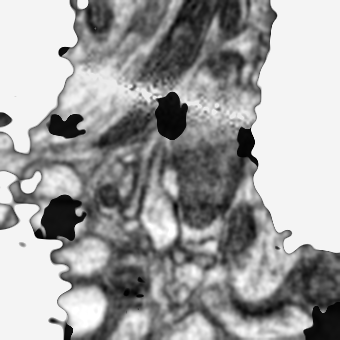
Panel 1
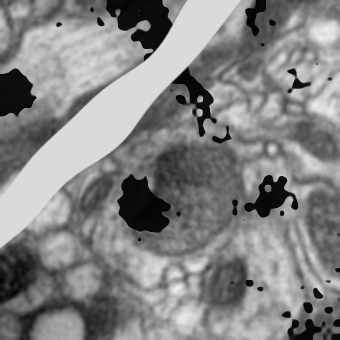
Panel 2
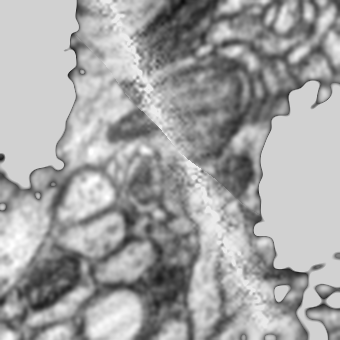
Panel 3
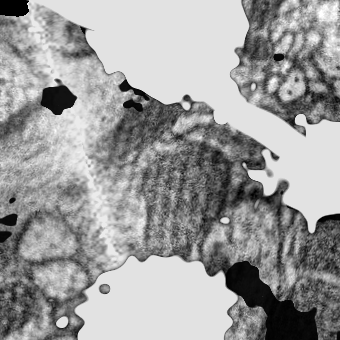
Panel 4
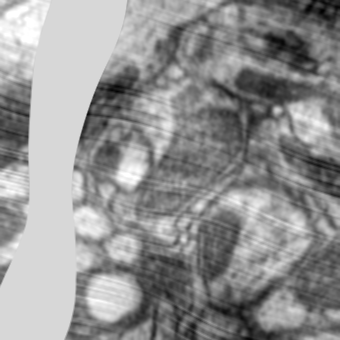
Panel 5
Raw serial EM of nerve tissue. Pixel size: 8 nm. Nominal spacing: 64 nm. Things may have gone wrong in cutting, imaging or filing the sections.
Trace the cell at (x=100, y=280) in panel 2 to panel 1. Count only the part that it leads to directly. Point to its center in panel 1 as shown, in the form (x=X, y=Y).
(x=84, y=260)

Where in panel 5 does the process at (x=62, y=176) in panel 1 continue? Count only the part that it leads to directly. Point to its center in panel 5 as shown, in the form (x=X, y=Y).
(x=20, y=180)

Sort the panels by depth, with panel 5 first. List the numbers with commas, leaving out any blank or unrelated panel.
5, 2, 4, 3, 1

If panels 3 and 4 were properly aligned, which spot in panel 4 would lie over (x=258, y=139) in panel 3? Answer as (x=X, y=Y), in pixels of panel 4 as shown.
(x=234, y=226)

